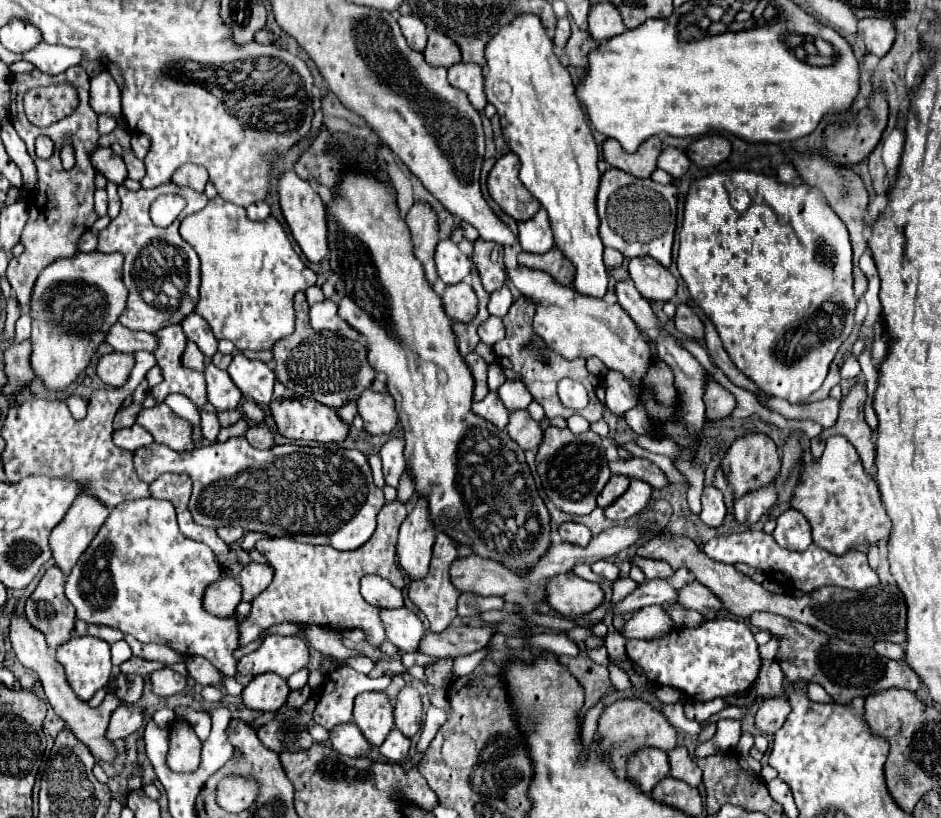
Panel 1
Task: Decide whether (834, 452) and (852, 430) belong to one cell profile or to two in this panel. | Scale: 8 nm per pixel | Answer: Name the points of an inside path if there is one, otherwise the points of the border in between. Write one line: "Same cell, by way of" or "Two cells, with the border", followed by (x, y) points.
Two cells, with the border (814, 459), (822, 456), (826, 441), (831, 436), (841, 435), (853, 444), (863, 461), (865, 470), (875, 478)

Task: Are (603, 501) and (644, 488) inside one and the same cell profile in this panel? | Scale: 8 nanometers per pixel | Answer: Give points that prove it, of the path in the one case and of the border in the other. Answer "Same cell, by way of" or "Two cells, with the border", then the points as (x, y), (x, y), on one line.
Two cells, with the border (603, 509), (608, 508), (619, 499), (621, 494), (627, 491), (627, 488), (630, 486), (630, 479)

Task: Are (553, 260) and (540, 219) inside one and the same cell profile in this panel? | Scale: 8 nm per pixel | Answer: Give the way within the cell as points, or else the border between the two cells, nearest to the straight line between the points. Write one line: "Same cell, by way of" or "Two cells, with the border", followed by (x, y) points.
Two cells, with the border (523, 251), (532, 252), (535, 254), (542, 254), (548, 252), (549, 250), (551, 250), (551, 248), (554, 247)

